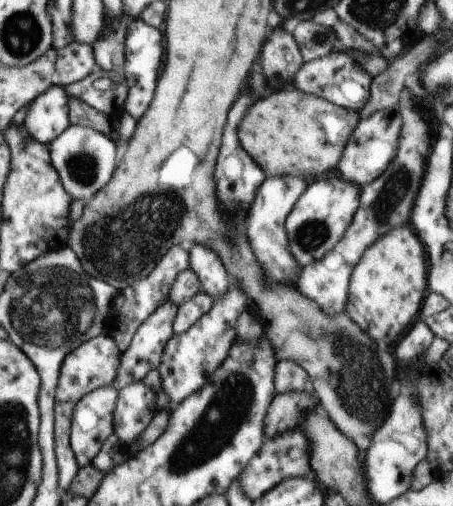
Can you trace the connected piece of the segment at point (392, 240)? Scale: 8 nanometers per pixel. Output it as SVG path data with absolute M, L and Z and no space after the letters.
M408 225L397 226L377 238L363 252L349 282L345 310L354 324L377 342L395 344L420 318L427 296L428 262L423 245Z

